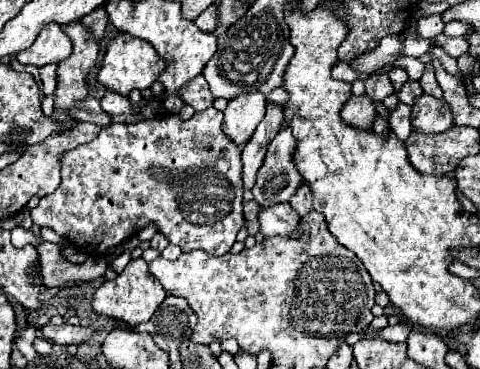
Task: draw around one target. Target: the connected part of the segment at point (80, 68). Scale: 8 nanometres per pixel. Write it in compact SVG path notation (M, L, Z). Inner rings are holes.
M81 21L61 25L61 29L71 39L73 53L65 61L57 63L57 89L53 97L55 105L65 107L87 97L85 75L95 67L99 45L95 35Z

